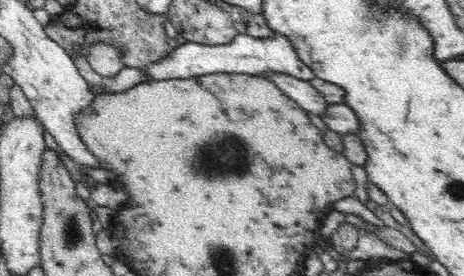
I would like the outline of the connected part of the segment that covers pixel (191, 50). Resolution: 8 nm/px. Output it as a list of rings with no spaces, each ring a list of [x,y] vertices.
[[[239,33],[232,43],[226,45],[201,45],[188,40],[180,41],[179,46],[175,46],[174,53],[170,57],[163,59],[160,63],[155,63],[146,71],[147,76],[177,78],[177,80],[221,73],[264,76],[270,71],[282,73],[301,81],[311,82],[315,78],[307,65],[301,62],[299,55],[291,46],[291,41],[277,33],[273,34],[272,39],[257,39]]]

